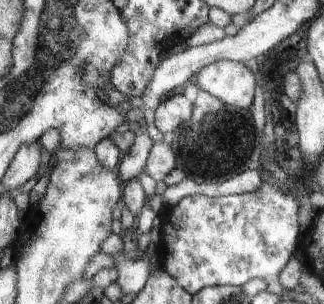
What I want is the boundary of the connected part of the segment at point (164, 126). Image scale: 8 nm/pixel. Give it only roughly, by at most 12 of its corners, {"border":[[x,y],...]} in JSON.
{"border":[[183,94],[166,97],[155,111],[160,132],[174,132],[193,113]]}

